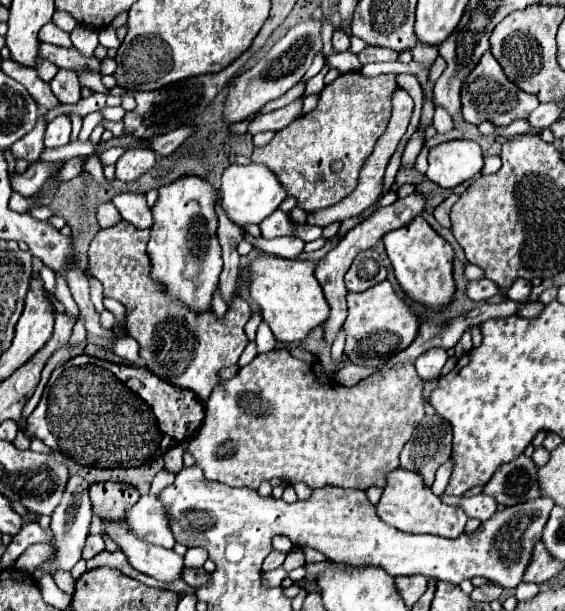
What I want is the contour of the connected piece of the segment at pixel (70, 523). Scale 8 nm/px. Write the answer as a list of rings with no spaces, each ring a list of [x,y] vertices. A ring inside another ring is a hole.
[[[71,476],[67,482],[67,490],[63,494],[61,504],[55,508],[55,512],[51,514],[51,546],[55,546],[55,554],[49,562],[43,562],[41,566],[37,566],[37,570],[33,572],[35,580],[41,580],[43,574],[55,574],[57,570],[71,570],[79,560],[81,560],[81,552],[85,546],[85,538],[89,534],[89,524],[91,524],[91,500],[89,500],[89,484],[85,478],[81,476]]]

